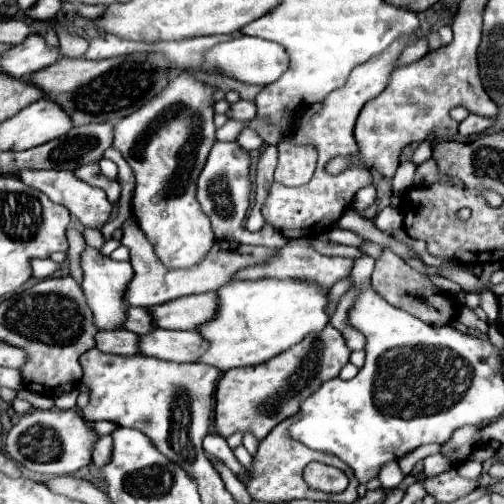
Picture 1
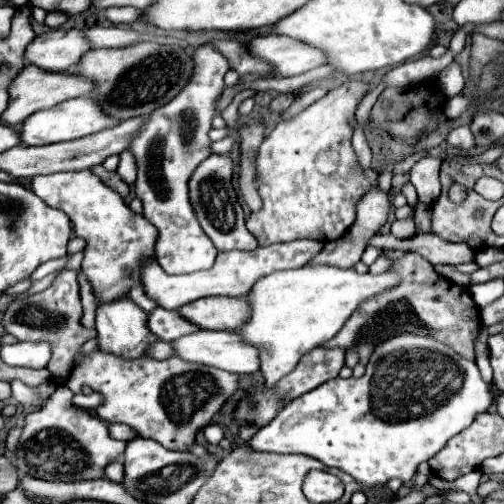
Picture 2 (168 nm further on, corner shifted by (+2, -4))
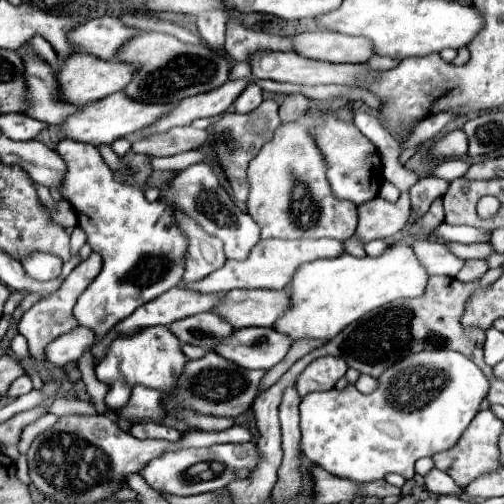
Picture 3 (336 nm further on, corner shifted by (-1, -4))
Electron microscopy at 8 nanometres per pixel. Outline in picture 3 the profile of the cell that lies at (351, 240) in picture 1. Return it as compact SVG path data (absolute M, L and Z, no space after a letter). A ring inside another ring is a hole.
M447 243L451 251L461 257L461 259L487 259L489 255L495 253L491 243L473 243L473 245L463 245L463 243Z

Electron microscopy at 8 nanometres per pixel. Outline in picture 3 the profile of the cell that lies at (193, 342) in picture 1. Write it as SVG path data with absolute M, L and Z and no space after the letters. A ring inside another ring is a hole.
M245 327L223 339L215 353L245 369L271 369L289 351L293 339L273 327Z

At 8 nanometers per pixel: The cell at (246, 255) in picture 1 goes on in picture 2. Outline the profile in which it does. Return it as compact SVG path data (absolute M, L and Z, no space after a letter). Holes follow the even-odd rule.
M298 239L298 241L288 241L288 243L274 243L268 247L258 247L254 251L220 251L212 269L208 271L196 271L192 275L166 275L156 259L144 259L140 265L140 279L144 285L144 291L148 297L154 301L164 301L156 303L164 309L178 309L186 305L188 301L180 299L202 299L210 295L228 295L228 297L242 297L250 291L250 287L260 279L266 277L274 271L286 271L286 269L296 269L300 265L306 265L308 259L318 255L322 251L324 243L314 241L314 239Z

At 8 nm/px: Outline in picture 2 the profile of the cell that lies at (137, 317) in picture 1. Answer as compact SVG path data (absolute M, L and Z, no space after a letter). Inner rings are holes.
M162 307L148 313L148 329L152 329L152 335L156 335L160 341L174 341L182 335L198 331L198 327L182 319L178 311L166 311Z

